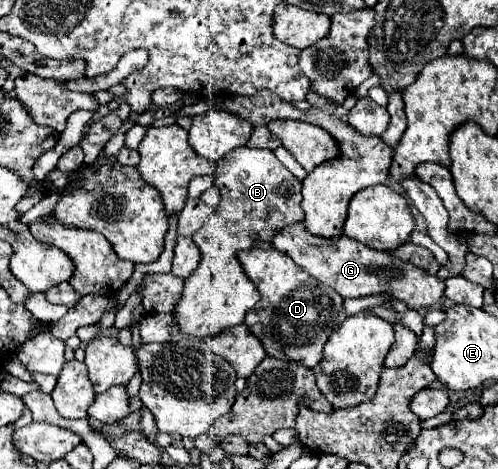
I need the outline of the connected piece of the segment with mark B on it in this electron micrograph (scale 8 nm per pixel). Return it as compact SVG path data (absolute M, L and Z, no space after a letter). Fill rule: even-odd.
M237 147L217 161L215 185L221 191L221 203L209 221L193 235L201 249L199 267L185 279L183 295L171 311L177 329L187 337L211 337L227 327L243 323L247 311L259 295L251 279L243 273L235 253L249 249L255 239L271 241L275 231L303 221L301 183L269 149Z

